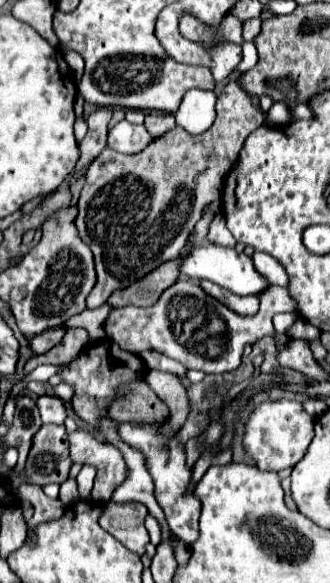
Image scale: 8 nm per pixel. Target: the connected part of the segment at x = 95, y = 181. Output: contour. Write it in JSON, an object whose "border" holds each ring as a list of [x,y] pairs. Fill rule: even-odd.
{"border":[[[227,85],[217,99],[217,119],[209,131],[201,135],[189,135],[183,129],[173,127],[161,137],[153,139],[143,151],[135,155],[123,155],[109,147],[105,147],[99,153],[99,157],[91,163],[87,171],[87,181],[77,203],[79,205],[77,229],[81,239],[91,247],[97,267],[97,285],[87,297],[87,309],[101,307],[111,297],[113,291],[125,289],[127,285],[139,281],[143,275],[151,273],[151,269],[159,267],[161,263],[179,257],[189,233],[203,215],[205,205],[221,199],[223,179],[235,165],[243,141],[249,137],[251,131],[255,131],[263,123],[265,115],[251,103],[247,93],[241,91],[237,85]],[[137,179],[147,189],[151,189],[149,209],[139,205],[141,201],[137,199]]]}

